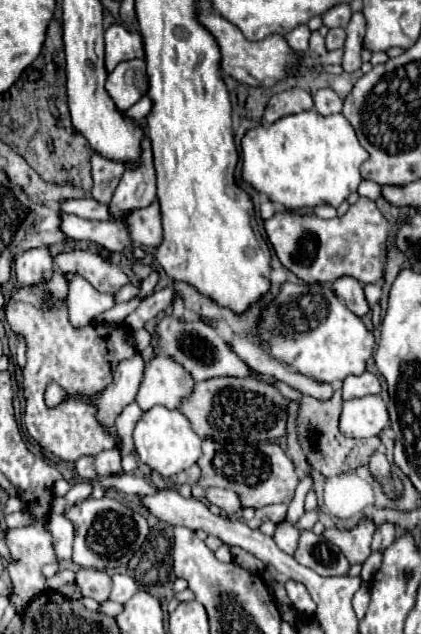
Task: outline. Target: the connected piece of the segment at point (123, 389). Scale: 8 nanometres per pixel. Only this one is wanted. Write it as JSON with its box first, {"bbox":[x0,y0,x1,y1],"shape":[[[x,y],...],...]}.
{"bbox":[88,356,144,444],"shape":[[[134,356],[130,360],[121,361],[117,367],[113,373],[112,384],[96,392],[94,396],[88,396],[88,402],[96,408],[96,420],[110,436],[114,436],[116,444],[120,442],[116,418],[136,398],[144,374],[144,360],[140,356]]]}

